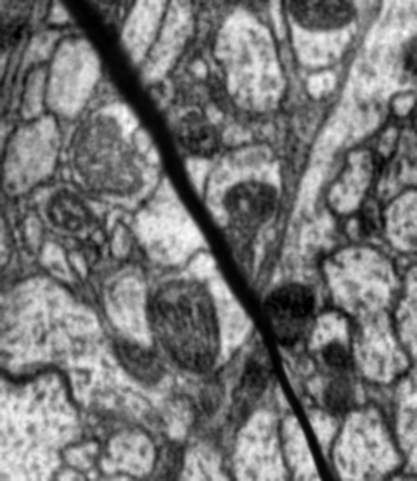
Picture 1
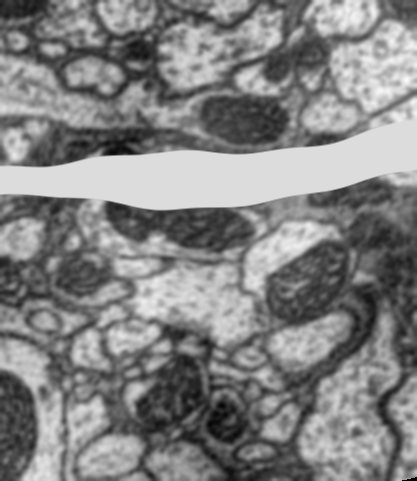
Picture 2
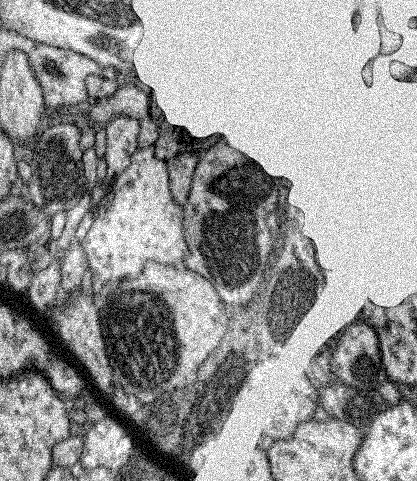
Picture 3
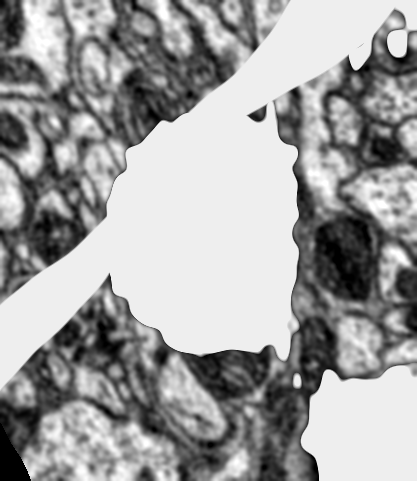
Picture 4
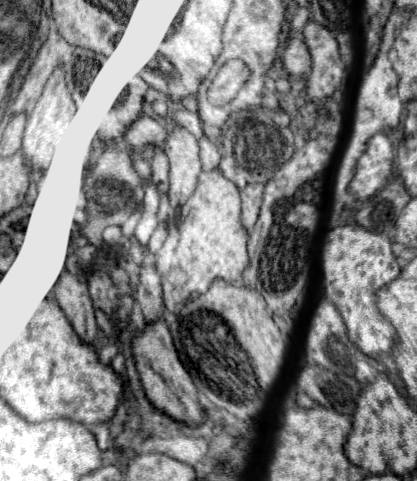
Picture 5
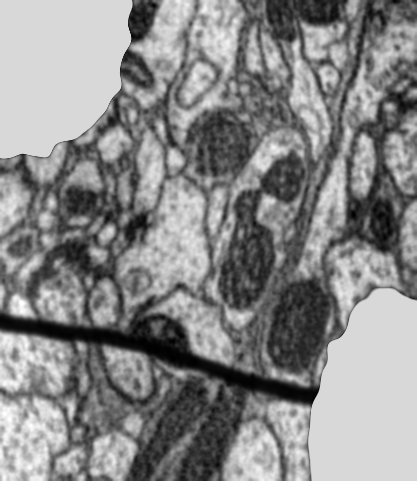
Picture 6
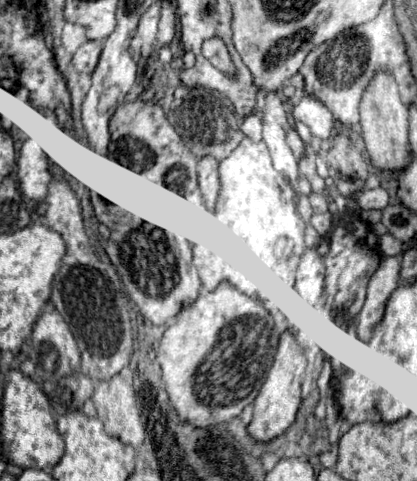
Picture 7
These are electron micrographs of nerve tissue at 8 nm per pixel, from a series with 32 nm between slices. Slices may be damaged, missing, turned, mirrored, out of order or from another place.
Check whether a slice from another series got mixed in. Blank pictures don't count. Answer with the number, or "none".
none

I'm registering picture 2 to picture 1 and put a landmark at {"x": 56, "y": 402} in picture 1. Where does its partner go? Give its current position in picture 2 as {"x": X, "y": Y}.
{"x": 404, "y": 397}

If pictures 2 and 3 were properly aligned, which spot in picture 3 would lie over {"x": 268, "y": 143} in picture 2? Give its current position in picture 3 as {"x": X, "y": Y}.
{"x": 267, "y": 316}

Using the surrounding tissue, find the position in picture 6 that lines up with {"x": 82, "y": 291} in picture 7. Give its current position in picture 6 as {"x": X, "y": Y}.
{"x": 307, "y": 312}

